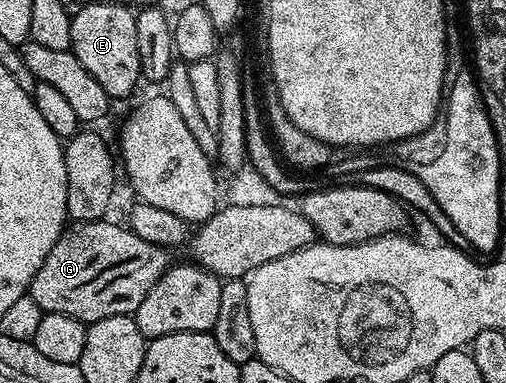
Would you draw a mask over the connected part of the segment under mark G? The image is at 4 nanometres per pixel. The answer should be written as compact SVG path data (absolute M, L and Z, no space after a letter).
M105 219L72 221L65 228L54 243L54 247L50 247L46 263L38 267L38 275L34 275L32 280L30 296L44 313L70 315L85 323L106 319L110 315L135 314L142 299L146 299L146 295L158 283L160 276L170 268L170 260L168 261L170 253L163 245L146 243L146 239L138 239L138 235L134 235L131 228L121 225L115 225L112 219Z

